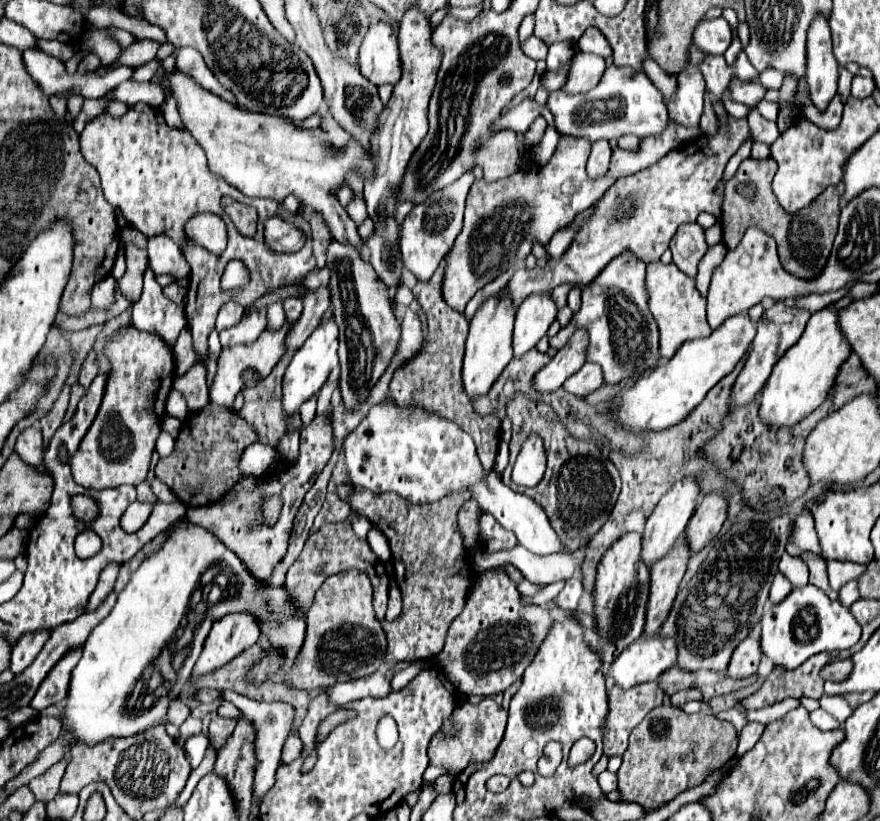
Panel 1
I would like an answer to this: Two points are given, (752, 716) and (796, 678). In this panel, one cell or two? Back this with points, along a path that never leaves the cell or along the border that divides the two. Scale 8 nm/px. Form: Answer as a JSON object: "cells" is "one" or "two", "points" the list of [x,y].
{"cells":"two","points":[[748,711],[759,710],[768,707],[769,705],[776,703],[777,701],[782,701],[788,698],[800,699]]}

